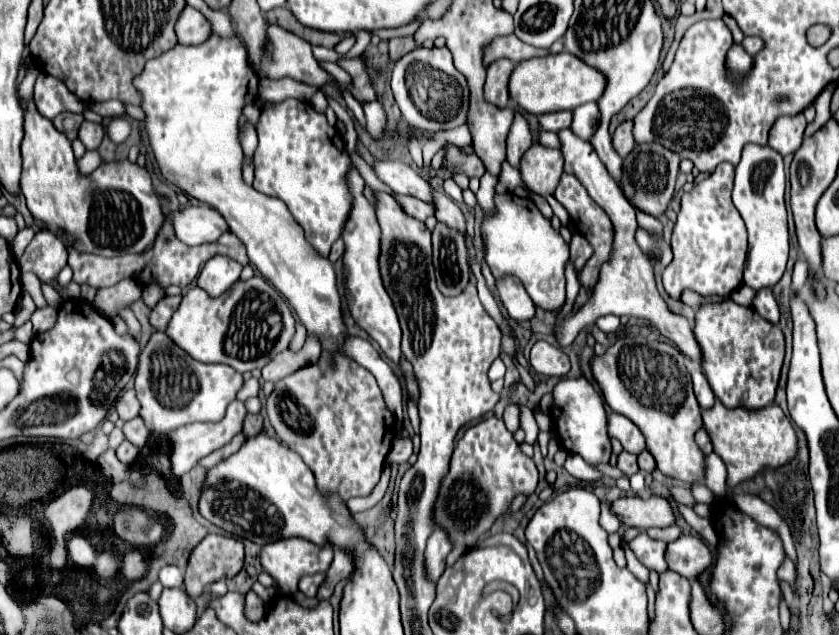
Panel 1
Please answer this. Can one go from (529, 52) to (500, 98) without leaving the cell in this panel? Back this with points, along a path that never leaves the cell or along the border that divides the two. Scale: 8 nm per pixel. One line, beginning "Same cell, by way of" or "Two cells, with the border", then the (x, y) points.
Two cells, with the border (487, 65), (500, 58), (509, 58), (515, 65)

